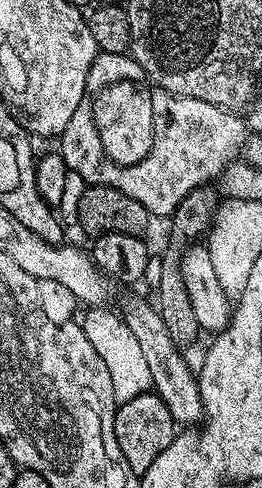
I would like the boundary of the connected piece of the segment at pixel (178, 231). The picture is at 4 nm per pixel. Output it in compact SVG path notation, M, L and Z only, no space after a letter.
M211 184L202 185L194 191L190 191L190 195L186 195L182 199L182 203L170 218L172 245L176 249L168 249L164 253L164 262L160 265L160 278L156 281L154 304L160 313L162 323L166 323L166 331L170 331L170 339L174 339L174 343L178 347L194 344L196 336L201 336L202 333L198 319L194 316L189 295L186 292L186 283L182 283L181 251L187 249L190 243L199 242L207 234L212 224L212 216L216 213L217 204L217 190Z

